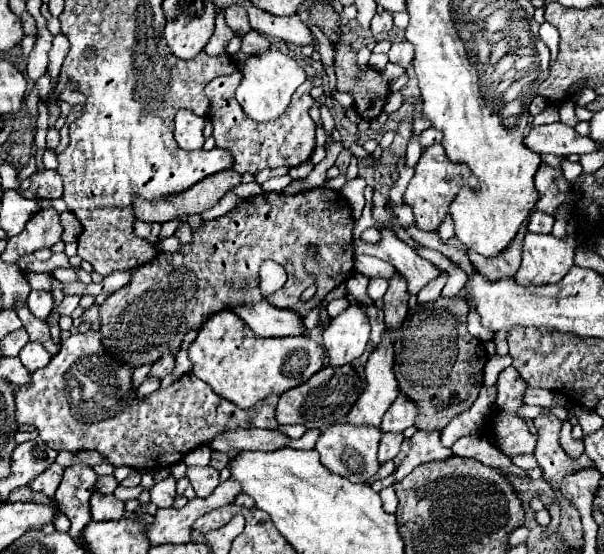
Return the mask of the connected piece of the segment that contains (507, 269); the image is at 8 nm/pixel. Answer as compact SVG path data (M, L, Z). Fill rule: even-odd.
M526 223L524 227L518 231L516 239L510 243L508 251L496 255L496 257L480 257L478 253L468 253L470 263L474 265L474 269L480 269L480 273L484 273L484 277L490 277L490 281L496 281L496 277L510 277L516 275L518 267L520 267L520 255L522 255L522 239L526 235Z

